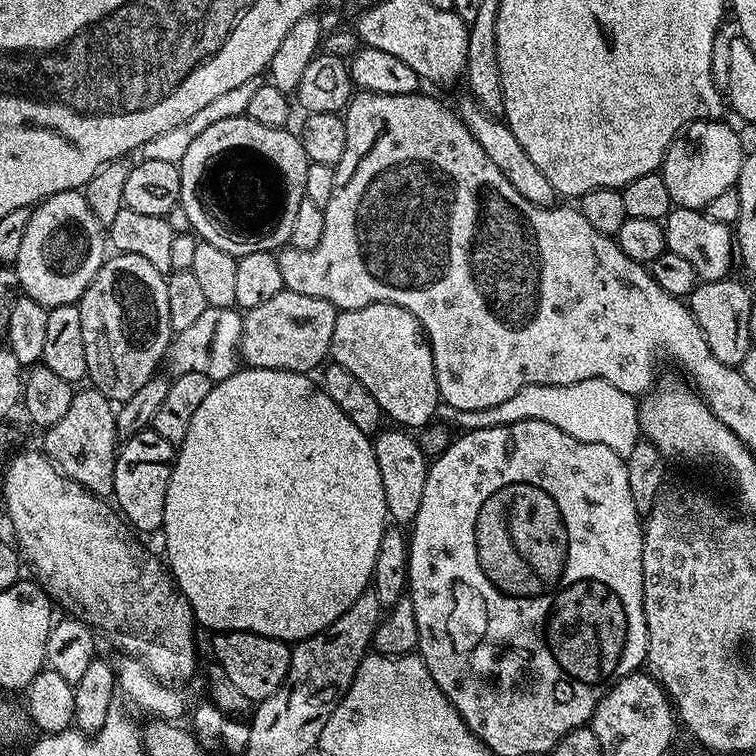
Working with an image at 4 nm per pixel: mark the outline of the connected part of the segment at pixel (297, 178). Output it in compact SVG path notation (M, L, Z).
M247 114L235 116L234 118L222 118L222 122L214 122L207 130L202 130L198 138L182 154L178 165L180 170L180 202L179 207L186 210L186 218L190 218L190 229L200 240L210 242L218 246L218 250L226 250L226 254L237 258L246 254L258 254L259 252L276 252L288 244L290 229L294 227L294 218L298 215L298 206L306 199L306 170L310 163L306 150L302 150L302 142L295 131L288 132L287 127L271 128L262 126L262 122L254 122Z

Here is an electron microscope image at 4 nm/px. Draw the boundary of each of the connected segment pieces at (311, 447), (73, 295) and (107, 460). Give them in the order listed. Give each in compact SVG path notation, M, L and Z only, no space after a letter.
M241 367L233 376L213 383L202 406L190 421L186 438L178 445L174 456L170 482L166 486L166 510L164 511L164 548L168 551L166 564L177 588L188 599L196 623L201 629L212 628L218 632L253 632L266 638L285 642L299 642L326 630L358 598L369 591L374 562L378 558L378 545L382 543L384 529L389 527L390 517L386 506L386 494L382 486L382 474L378 470L378 458L369 433L358 430L324 392L311 375L303 372L287 372L277 368Z
M83 191L48 196L31 209L26 234L22 234L22 247L14 265L20 292L47 309L77 303L105 262L104 248L105 229L87 205Z
M85 386L77 391L70 402L70 410L66 415L58 418L58 422L47 425L43 429L44 445L42 451L64 475L69 476L74 482L78 482L95 496L108 498L114 490L114 466L116 465L116 453L118 451L118 437L116 435L116 408L113 401L106 398L96 388Z

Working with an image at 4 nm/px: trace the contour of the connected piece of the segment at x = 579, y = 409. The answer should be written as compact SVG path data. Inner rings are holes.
M598 378L566 386L522 386L518 394L513 394L506 398L506 402L498 402L498 406L490 406L486 410L458 412L454 406L442 402L436 407L435 419L464 432L506 426L523 420L550 422L550 426L558 426L558 430L562 430L562 434L570 434L570 438L578 438L582 442L598 442L598 446L610 446L610 450L625 458L642 439L637 397L626 394L618 390L618 386L610 386L610 382Z

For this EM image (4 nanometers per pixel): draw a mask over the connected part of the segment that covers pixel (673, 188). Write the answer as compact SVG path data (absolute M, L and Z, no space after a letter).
M723 119L696 120L683 129L666 150L662 175L675 207L702 210L716 195L722 194L722 190L735 188L746 154L742 142L738 142L737 129L724 123Z

